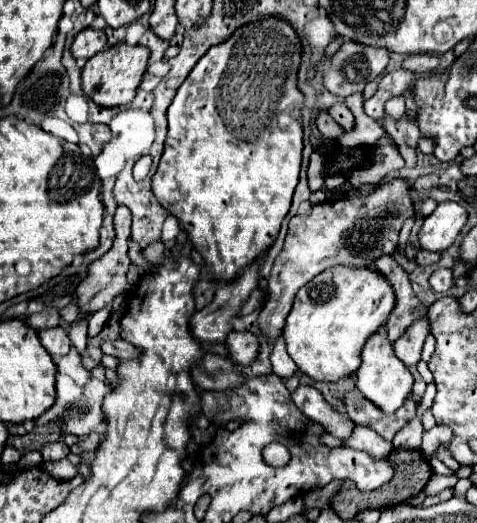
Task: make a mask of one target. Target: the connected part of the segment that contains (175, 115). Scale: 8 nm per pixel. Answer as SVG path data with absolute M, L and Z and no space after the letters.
M266 16L248 22L228 40L208 48L168 108L168 136L162 160L152 178L152 188L168 212L178 216L194 248L204 256L206 264L212 266L218 280L232 280L248 262L266 252L290 210L304 150L304 94L298 88L300 62L302 38L288 20Z

